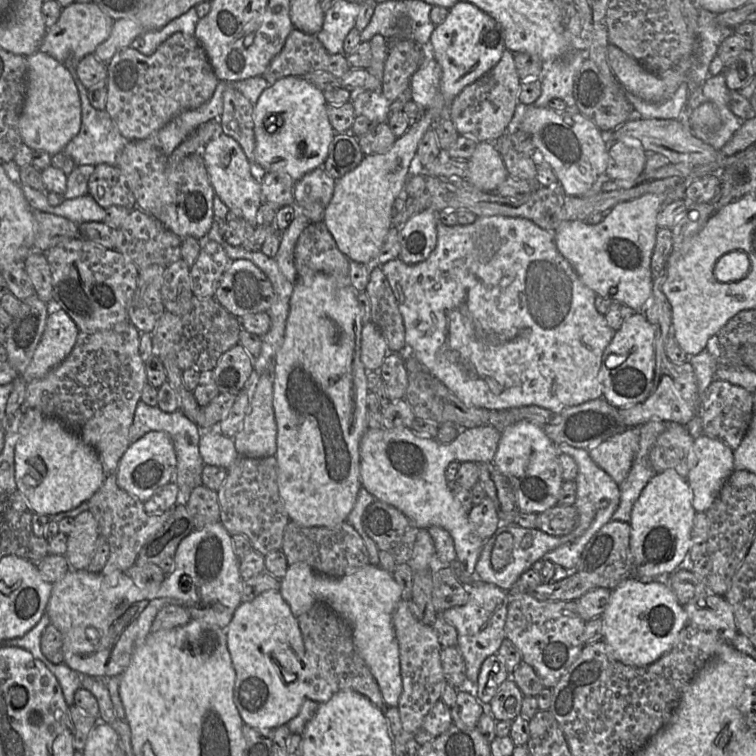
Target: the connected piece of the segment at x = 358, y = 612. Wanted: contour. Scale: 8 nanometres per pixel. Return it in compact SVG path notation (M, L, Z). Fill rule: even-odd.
M297 562L288 566L286 575L281 579L280 593L296 617L307 612L319 602L326 604L337 613L350 626L354 646L377 681L386 705L391 707L398 706L403 685L399 644L392 616L396 605L402 599L402 589L391 573L380 566L369 563L342 577L330 577L316 572L304 562Z

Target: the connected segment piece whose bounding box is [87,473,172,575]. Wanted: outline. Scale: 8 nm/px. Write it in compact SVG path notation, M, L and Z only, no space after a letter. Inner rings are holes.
M116 473L106 476L102 486L87 503L88 511L93 514L98 523L100 536L105 537L109 543L109 557L101 570L103 575L109 575L115 571L127 573L127 570L135 564L144 544L163 526L172 513L172 510L161 514L146 513L144 503L118 486Z

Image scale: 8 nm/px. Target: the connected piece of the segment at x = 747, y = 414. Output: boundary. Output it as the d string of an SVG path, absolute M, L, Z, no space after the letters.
M714 379L707 387L704 395L702 397L700 396L700 416L702 419L703 434L725 443L731 450L735 451L751 424L753 416L753 394L727 381Z

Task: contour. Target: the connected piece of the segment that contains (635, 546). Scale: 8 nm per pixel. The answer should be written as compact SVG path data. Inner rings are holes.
M668 469L649 480L633 505L630 520L630 550L634 575L642 581L664 579L688 561L696 511L687 480Z

